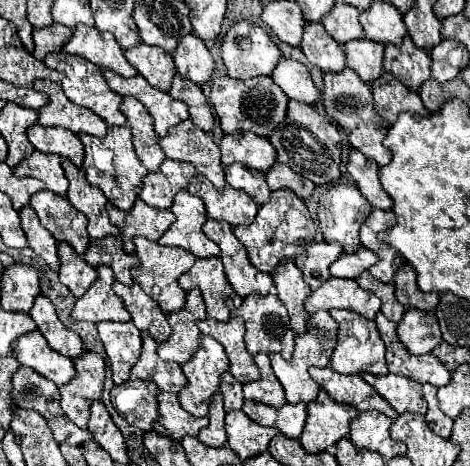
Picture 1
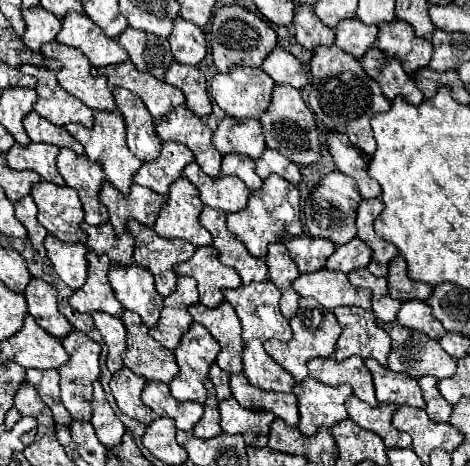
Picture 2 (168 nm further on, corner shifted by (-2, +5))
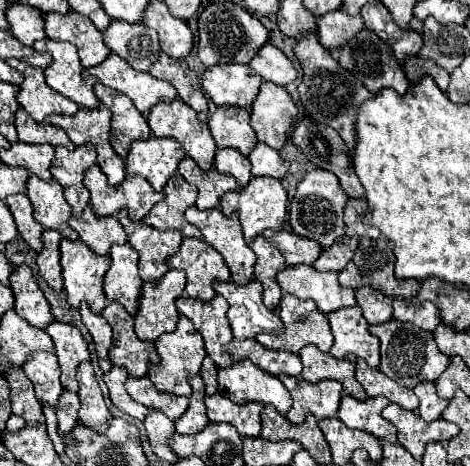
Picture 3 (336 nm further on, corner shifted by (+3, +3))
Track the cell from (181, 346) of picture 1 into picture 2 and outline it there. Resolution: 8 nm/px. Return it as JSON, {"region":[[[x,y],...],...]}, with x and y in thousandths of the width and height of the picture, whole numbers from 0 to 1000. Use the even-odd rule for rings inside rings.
{"region":[[[379,594],[374,624],[349,642],[349,663],[332,702],[319,706],[319,719],[353,749],[370,753],[400,702],[413,693],[409,676],[400,672],[404,655],[426,650],[417,603],[409,594]]]}

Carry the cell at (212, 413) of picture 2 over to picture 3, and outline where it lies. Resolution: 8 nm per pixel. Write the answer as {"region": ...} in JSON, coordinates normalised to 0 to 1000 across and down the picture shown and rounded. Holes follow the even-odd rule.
{"region":[[[423,805],[402,813],[402,826],[411,835],[406,852],[402,852],[402,873],[398,882],[372,903],[372,925],[385,933],[415,933],[423,925],[432,925],[432,916],[445,908],[440,886],[436,886],[436,830],[432,830],[432,813]]]}

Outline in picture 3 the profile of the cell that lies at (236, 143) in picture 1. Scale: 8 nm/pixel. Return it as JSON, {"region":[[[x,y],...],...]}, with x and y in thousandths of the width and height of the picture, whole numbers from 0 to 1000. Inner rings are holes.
{"region":[[[462,230],[445,255],[445,281],[466,320],[496,315],[526,333],[547,307],[543,281],[530,268],[530,238],[513,230]]]}

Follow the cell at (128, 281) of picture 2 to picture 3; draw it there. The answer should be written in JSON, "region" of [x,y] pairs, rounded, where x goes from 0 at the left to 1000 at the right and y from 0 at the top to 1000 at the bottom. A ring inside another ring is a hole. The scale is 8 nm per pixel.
{"region":[[[240,526],[232,534],[236,569],[219,594],[219,629],[232,646],[253,646],[274,676],[291,667],[300,633],[300,594],[291,586],[291,539],[274,526]]]}

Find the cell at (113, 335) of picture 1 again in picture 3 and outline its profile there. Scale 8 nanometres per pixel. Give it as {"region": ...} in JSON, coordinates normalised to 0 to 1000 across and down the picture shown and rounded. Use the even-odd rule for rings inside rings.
{"region":[[[172,650],[168,672],[172,672],[172,685],[177,685],[177,697],[189,706],[194,723],[198,723],[202,753],[206,753],[206,766],[211,766],[211,788],[219,796],[232,796],[236,792],[236,775],[228,766],[228,753],[232,753],[232,745],[240,736],[240,715],[236,715],[232,693],[215,676],[194,672],[185,650]]]}

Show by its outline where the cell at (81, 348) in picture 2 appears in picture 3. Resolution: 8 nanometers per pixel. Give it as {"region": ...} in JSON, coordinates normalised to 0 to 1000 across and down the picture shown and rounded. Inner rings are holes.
{"region":[[[130,689],[104,693],[96,702],[96,715],[117,736],[117,762],[130,788],[130,826],[147,839],[164,839],[164,818],[160,818],[164,783],[189,775],[189,753],[177,719],[168,715],[164,702]]]}

